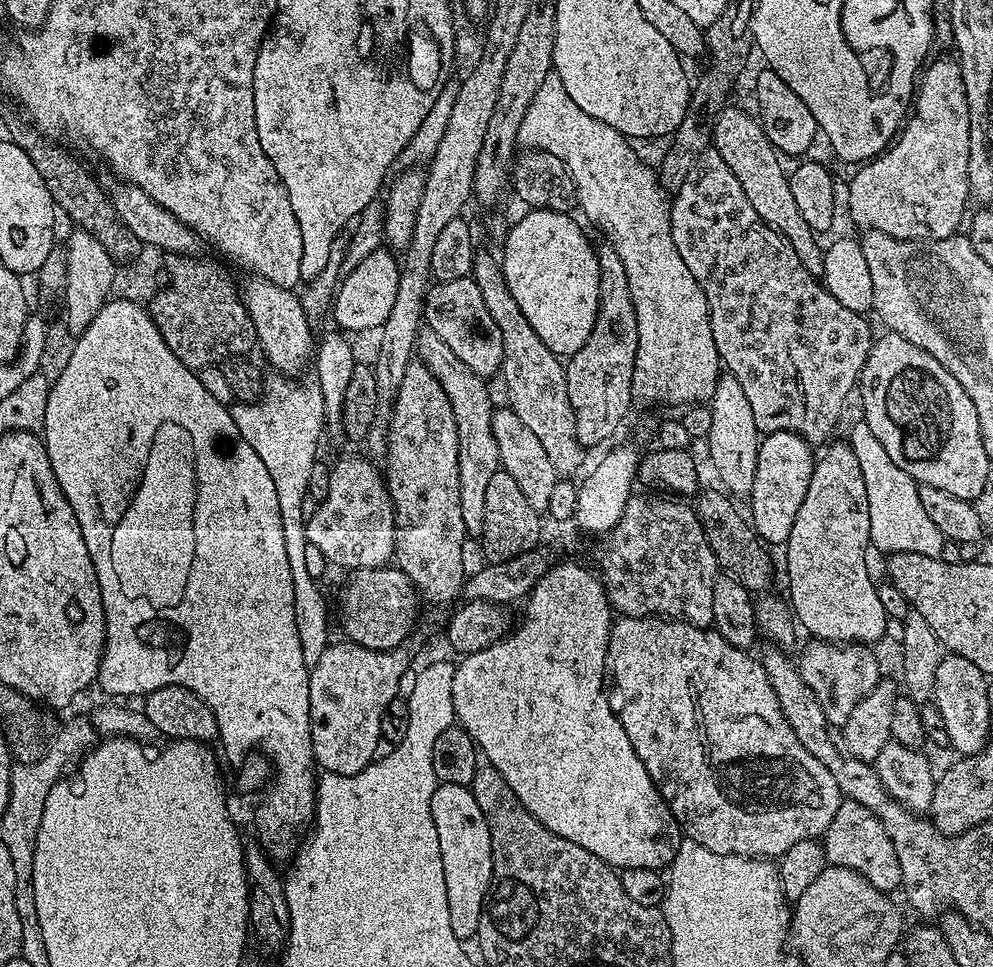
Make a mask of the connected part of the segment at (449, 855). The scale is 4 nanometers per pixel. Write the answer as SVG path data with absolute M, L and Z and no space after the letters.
M437 783L430 798L430 814L438 830L438 846L442 850L442 870L446 878L446 906L450 906L450 930L462 942L473 939L482 918L484 901L492 887L492 847L490 830L482 809L474 802L471 787L463 784Z

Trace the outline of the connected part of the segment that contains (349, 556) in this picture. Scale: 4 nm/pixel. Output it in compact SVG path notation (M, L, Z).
M344 456L328 473L330 490L324 500L311 509L306 520L308 542L318 546L327 563L351 570L354 568L382 568L393 559L396 550L396 513L392 510L392 500L388 496L385 477L364 456Z

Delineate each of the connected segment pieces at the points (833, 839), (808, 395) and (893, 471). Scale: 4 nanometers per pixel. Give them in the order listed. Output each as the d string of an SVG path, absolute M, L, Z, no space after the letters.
M844 798L834 814L834 822L824 831L822 837L824 853L831 866L842 866L862 874L870 886L892 894L901 887L902 870L898 866L898 856L894 854L894 844L882 822L866 806Z
M709 146L702 154L702 158L698 158L698 162L694 162L694 166L690 166L690 170L686 174L686 182L682 182L682 186L674 193L670 200L670 230L674 238L674 246L678 246L678 254L682 254L682 262L686 262L690 274L694 274L694 278L698 282L698 286L702 286L702 294L706 294L706 302L708 303L708 313L710 314L710 330L714 334L714 346L720 355L721 365L734 377L738 378L738 382L742 382L742 390L746 393L746 398L750 401L750 411L754 413L754 426L761 434L770 432L793 432L798 434L806 443L813 446L820 446L829 439L828 435L836 428L836 419L840 416L840 411L844 408L844 403L848 400L848 395L853 395L854 389L857 387L860 379L860 371L864 369L866 358L870 354L874 343L874 335L872 336L872 328L867 324L865 317L854 310L846 310L846 306L842 306L842 302L838 302L838 298L834 298L834 294L830 294L823 283L817 277L810 274L810 270L806 270L806 266L802 266L802 262L798 262L798 254L794 254L794 250L790 246L790 242L785 236L780 235L771 224L768 224L762 218L758 218L758 210L754 210L754 206L750 206L750 198L746 198L746 190L742 190L742 182L738 182L738 178L734 178L734 170L730 170L730 166L726 166L726 161L721 154L716 152L715 148Z
M857 422L852 428L850 443L858 457L858 466L862 466L862 478L866 478L866 502L870 506L870 544L883 554L905 552L906 554L926 554L940 556L946 547L944 535L934 526L934 521L926 514L922 506L920 489L916 481L902 470L886 454L882 442L874 438L874 430L863 422Z

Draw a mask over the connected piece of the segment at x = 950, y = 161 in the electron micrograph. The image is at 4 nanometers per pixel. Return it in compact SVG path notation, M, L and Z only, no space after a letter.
M949 60L946 64L930 68L925 69L918 80L918 91L914 100L920 103L920 112L912 108L907 117L907 120L912 123L912 128L904 124L891 147L881 152L879 156L861 163L853 171L857 172L853 174L852 181L848 184L848 212L860 230L878 230L882 234L890 234L890 238L898 238L899 240L941 240L957 235L959 228L956 227L959 226L960 219L964 216L964 207L970 204L968 167L970 166L970 134L974 131L974 124L972 124L972 112L968 109L968 88L964 85L967 84L966 77L962 74L960 64L955 60Z

